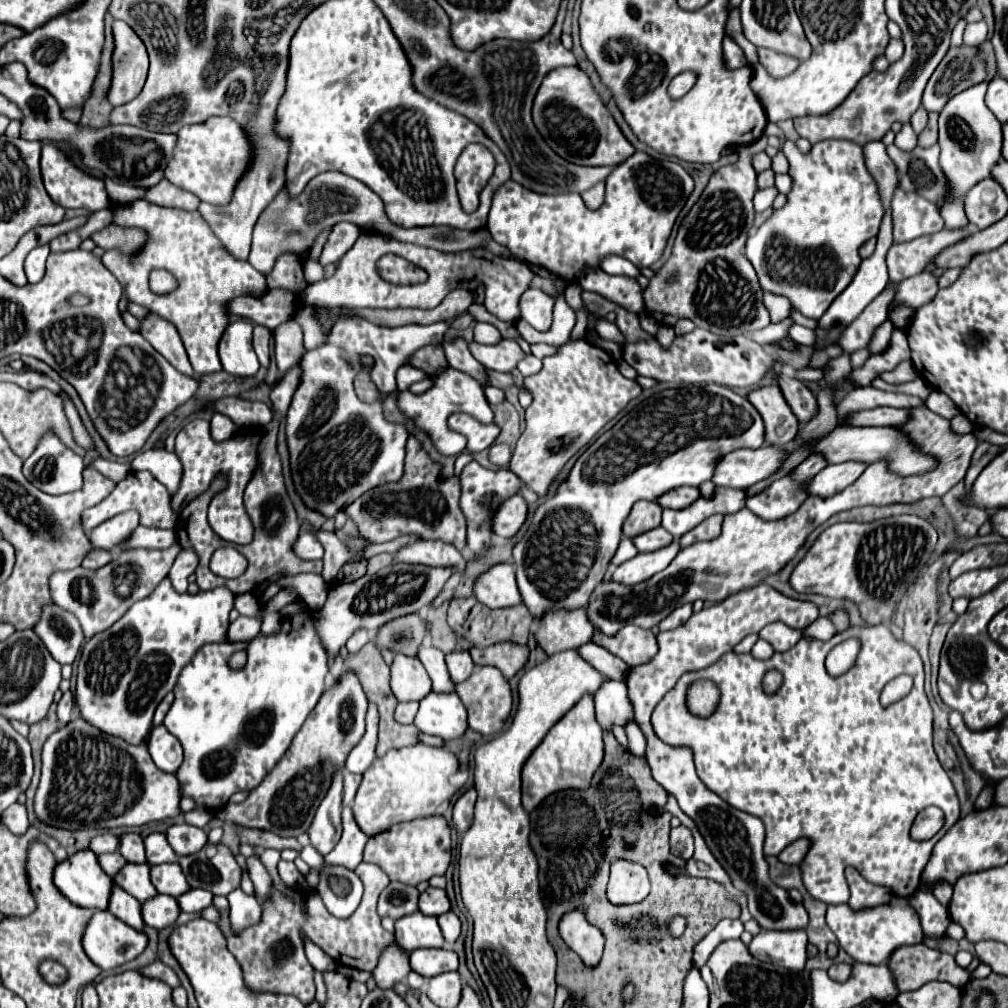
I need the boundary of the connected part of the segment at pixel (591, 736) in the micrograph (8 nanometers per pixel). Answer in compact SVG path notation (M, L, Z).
M582 696L582 700L570 708L558 724L552 726L546 740L530 754L522 768L522 804L530 812L548 794L566 788L586 788L604 758L602 728L594 716L594 696Z

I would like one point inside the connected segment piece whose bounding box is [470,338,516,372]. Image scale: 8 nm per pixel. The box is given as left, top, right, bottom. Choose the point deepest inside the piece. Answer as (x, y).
(497, 354)

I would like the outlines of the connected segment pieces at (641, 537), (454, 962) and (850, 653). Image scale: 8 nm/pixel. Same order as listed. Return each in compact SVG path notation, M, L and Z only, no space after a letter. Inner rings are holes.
M662 526L658 528L652 528L644 534L638 534L632 538L634 546L638 548L638 552L654 552L654 550L660 550L664 546L668 546L670 542L674 540L674 536L670 536L670 532L666 532Z
M412 950L410 968L424 978L438 976L442 972L458 970L458 956L452 950Z
M856 638L848 639L836 645L825 660L827 672L833 677L847 672L853 666L859 650L860 641Z

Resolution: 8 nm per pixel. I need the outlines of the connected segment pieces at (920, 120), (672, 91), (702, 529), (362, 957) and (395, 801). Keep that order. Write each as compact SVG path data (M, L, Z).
M920 106L920 108L916 110L916 114L912 116L912 122L910 122L910 124L912 124L914 132L920 134L920 132L926 128L926 124L928 124L928 112L926 112L926 108Z
M682 72L682 74L678 74L672 82L670 82L670 86L668 86L668 94L672 96L672 98L680 98L682 94L686 94L694 84L696 84L696 72Z
M714 514L710 518L706 518L700 526L696 526L694 530L690 530L688 534L684 534L680 538L680 546L686 548L694 542L702 542L702 540L714 540L722 530L722 516L720 514Z
M360 862L354 868L354 874L364 884L364 898L358 910L348 920L334 918L326 910L316 890L300 892L304 904L296 904L290 898L286 898L276 886L272 886L268 900L262 904L262 918L256 926L248 926L236 932L232 930L232 926L226 924L230 922L228 910L220 910L218 926L226 936L228 950L242 966L246 986L250 986L254 992L294 994L302 1004L310 1004L314 1000L316 986L314 986L314 968L304 954L304 938L310 938L318 948L322 948L328 956L332 956L336 962L344 966L366 972L372 972L376 968L382 952L396 942L394 934L382 928L380 916L376 912L378 896L390 884L390 878L386 876L386 872L382 872L382 868L368 862Z
M412 744L386 752L362 774L362 782L352 806L356 824L364 834L376 836L390 824L432 816L440 804L454 796L456 788L448 782L454 772L458 772L458 760L446 748Z

